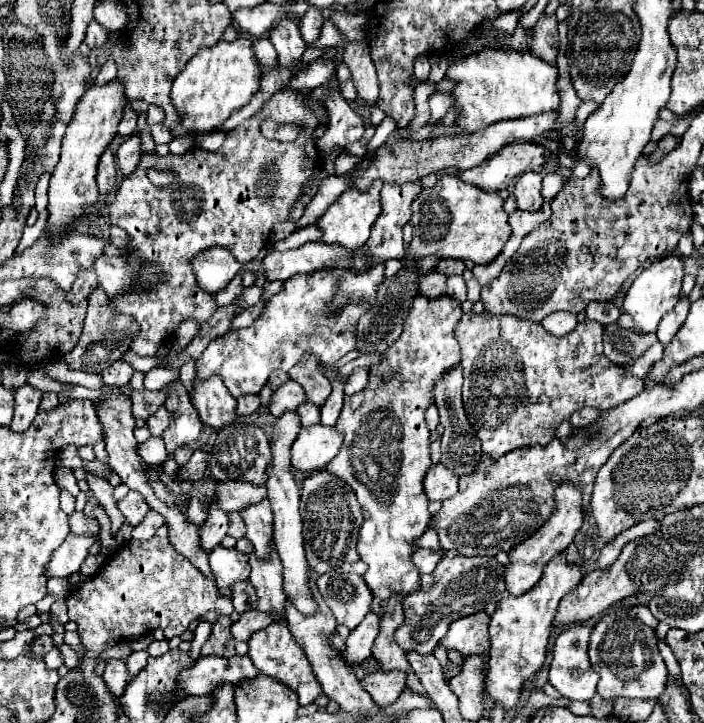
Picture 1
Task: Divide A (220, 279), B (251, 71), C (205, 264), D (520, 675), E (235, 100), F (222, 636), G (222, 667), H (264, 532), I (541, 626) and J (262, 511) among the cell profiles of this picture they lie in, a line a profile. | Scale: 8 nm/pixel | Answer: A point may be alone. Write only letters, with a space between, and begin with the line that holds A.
A C
B E
D I
F
G
H J

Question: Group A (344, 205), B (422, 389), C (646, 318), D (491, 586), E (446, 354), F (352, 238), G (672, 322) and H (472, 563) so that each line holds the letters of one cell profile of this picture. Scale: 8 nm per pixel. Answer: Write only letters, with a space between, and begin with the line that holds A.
A F
B E
C
D H
G

